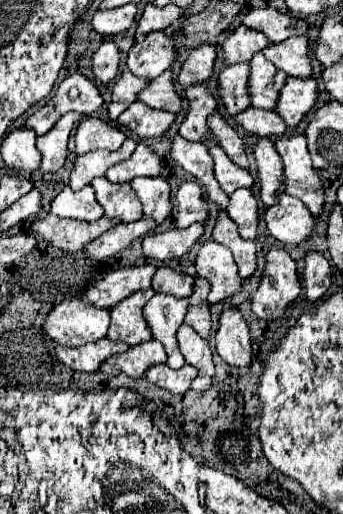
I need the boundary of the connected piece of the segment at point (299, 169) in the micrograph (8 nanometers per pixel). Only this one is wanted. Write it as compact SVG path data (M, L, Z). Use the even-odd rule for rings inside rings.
M282 136L276 140L276 150L284 162L286 194L300 198L318 218L324 208L324 188L318 172L312 166L304 136Z

